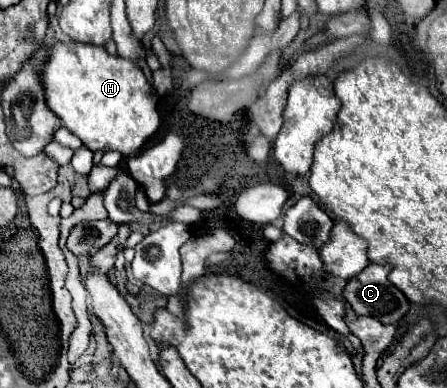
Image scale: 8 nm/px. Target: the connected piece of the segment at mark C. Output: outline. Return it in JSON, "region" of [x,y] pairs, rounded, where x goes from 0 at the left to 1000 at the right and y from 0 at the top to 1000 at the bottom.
{"region":[[[821,680],[821,696],[776,727],[767,763],[799,809],[839,814],[857,835],[875,835],[893,830],[915,799],[915,773],[866,722],[870,696],[870,680]]]}

